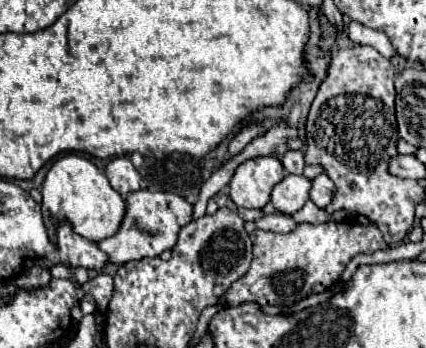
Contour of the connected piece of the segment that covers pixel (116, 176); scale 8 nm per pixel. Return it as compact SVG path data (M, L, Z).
M115 157L115 159L111 159L107 163L107 167L105 167L105 175L107 175L111 187L117 193L121 193L123 197L139 189L141 177L139 177L137 169L133 167L133 163L129 161L129 157Z

